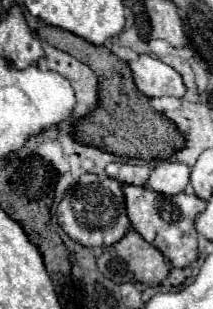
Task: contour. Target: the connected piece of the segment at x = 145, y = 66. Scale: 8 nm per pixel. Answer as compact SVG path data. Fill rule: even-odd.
M141 54L135 62L129 62L129 66L133 70L137 88L149 98L157 96L183 98L187 92L181 74L157 58Z

